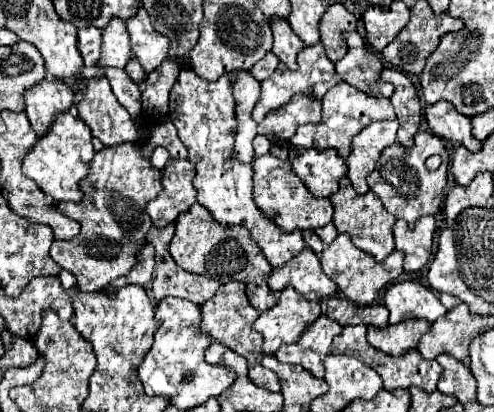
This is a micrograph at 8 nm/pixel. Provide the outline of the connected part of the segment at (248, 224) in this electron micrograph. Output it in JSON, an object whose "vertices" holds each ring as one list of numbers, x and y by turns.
{"vertices":[[182,69,174,87,170,89,170,111,168,117,178,129,178,137,188,149,188,159,196,167,196,199,206,207,212,217,224,225,246,227,262,249,264,257,272,267,280,267,298,255,306,245,300,231,284,233,272,221,268,221,252,201,252,167,234,163,232,147,236,137,236,101,232,95,234,83,228,75,222,75,218,81,204,81,192,69]]}

